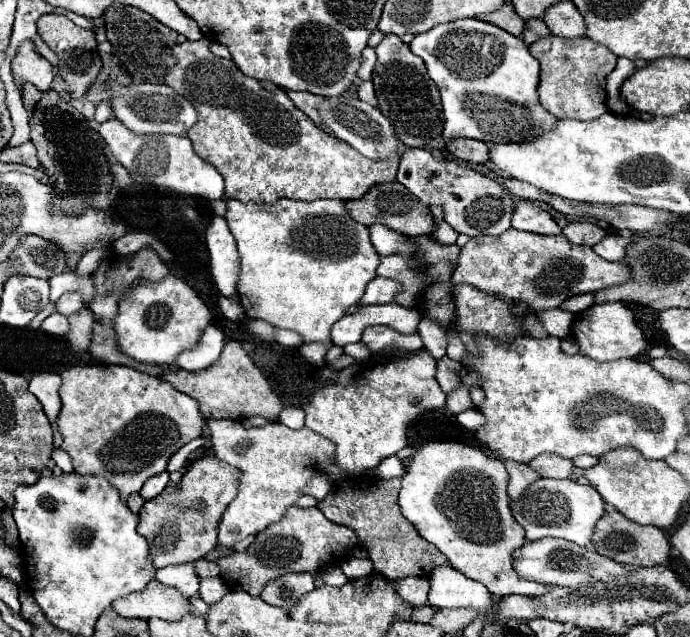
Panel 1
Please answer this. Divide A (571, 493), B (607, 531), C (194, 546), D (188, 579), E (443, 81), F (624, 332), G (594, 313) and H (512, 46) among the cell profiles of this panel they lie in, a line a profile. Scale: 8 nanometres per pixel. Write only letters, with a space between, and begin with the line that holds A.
A
B
C
D
E H
F G

